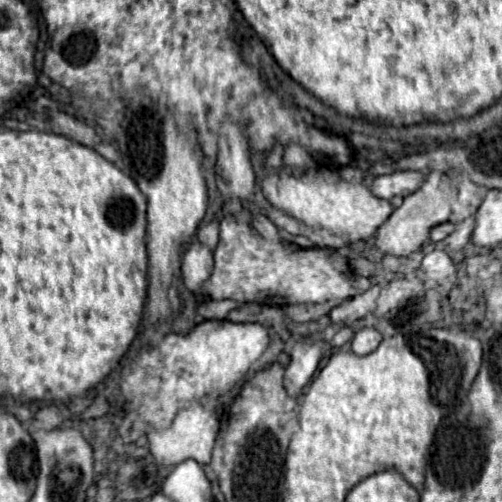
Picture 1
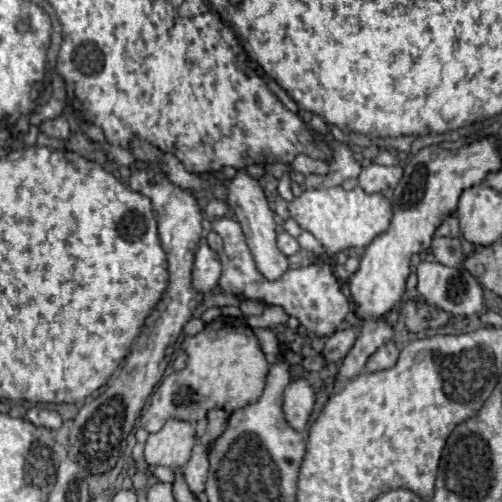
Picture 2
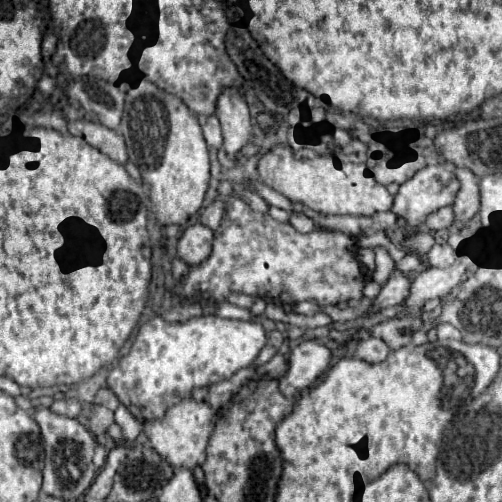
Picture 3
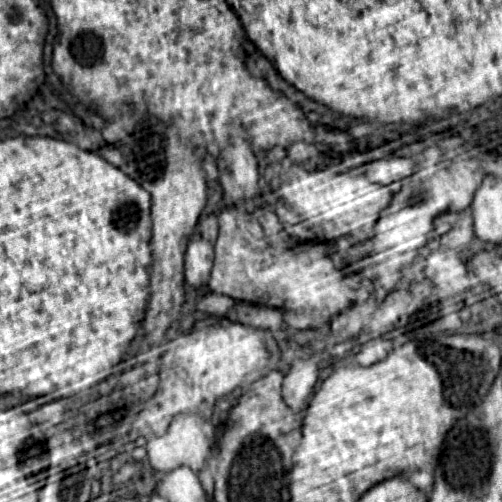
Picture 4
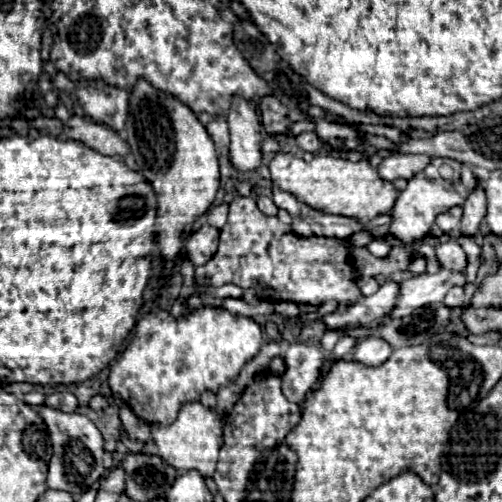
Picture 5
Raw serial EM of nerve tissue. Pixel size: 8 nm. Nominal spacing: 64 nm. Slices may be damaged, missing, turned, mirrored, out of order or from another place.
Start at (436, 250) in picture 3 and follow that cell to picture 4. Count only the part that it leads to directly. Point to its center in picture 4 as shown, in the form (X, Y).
(445, 270)

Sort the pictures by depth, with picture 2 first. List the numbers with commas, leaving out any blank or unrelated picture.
2, 4, 1, 5, 3

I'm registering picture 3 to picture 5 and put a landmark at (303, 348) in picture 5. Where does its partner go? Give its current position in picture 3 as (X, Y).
(307, 349)

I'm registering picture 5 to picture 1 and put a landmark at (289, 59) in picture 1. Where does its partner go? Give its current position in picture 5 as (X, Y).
(305, 68)

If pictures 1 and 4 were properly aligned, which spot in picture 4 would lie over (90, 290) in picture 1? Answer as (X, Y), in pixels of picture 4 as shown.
(93, 288)

